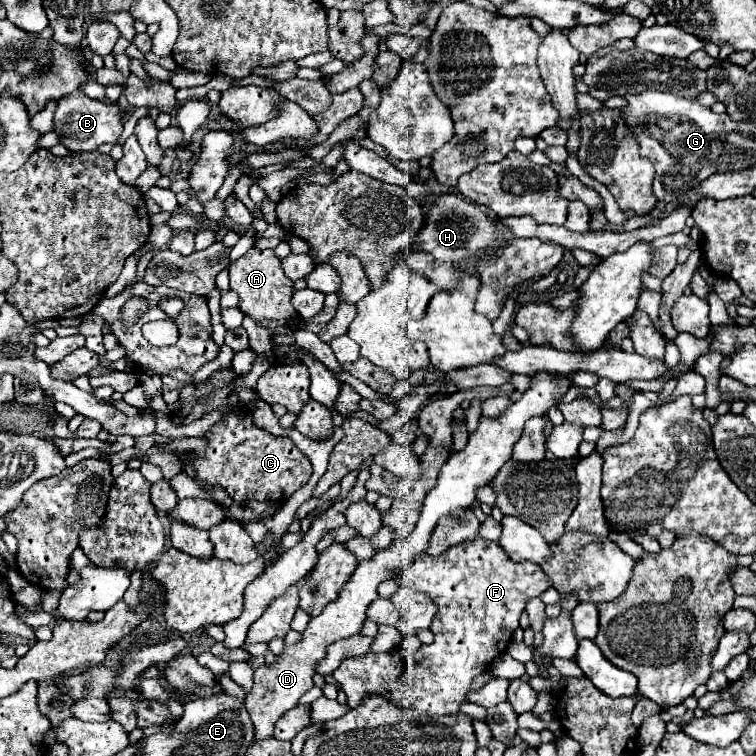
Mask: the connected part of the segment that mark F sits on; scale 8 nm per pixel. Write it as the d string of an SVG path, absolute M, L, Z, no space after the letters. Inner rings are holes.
M476 539L474 543L462 543L462 545L450 547L436 557L426 553L418 555L414 559L412 569L408 569L400 577L400 585L418 587L418 591L430 595L430 599L438 605L438 613L430 625L434 633L434 643L422 645L410 659L408 655L404 655L404 649L400 647L394 647L384 653L366 653L366 655L344 659L332 675L342 685L342 691L346 693L346 705L350 709L358 707L358 703L362 703L366 695L382 695L384 699L390 699L390 703L402 709L414 709L426 715L460 713L460 705L466 703L466 695L472 689L472 681L478 675L486 673L492 659L498 657L508 647L512 633L518 627L518 619L524 611L526 601L530 597L542 595L552 583L550 583L550 577L540 569L540 565L530 561L514 563L498 543ZM406 675L412 677L412 683L408 683Z

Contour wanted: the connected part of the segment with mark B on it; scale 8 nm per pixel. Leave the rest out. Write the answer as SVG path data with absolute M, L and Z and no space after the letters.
M82 91L64 95L58 99L58 109L54 113L54 131L62 135L60 143L68 147L72 153L96 151L102 143L116 143L122 133L120 111L116 105L106 105L102 101L90 99Z

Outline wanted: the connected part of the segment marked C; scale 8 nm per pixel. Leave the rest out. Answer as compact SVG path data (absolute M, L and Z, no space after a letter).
M230 411L222 419L222 423L218 423L216 427L210 429L208 439L210 439L210 443L208 443L208 449L206 449L206 457L196 457L198 479L202 479L206 483L220 483L230 493L230 497L238 503L242 503L246 497L258 499L258 501L270 501L270 503L280 501L282 503L294 491L298 491L302 485L306 485L310 475L312 475L312 465L310 465L308 457L296 449L292 439L290 437L276 437L276 435L256 427L252 423L252 415L248 411L242 411L242 413L232 413Z

